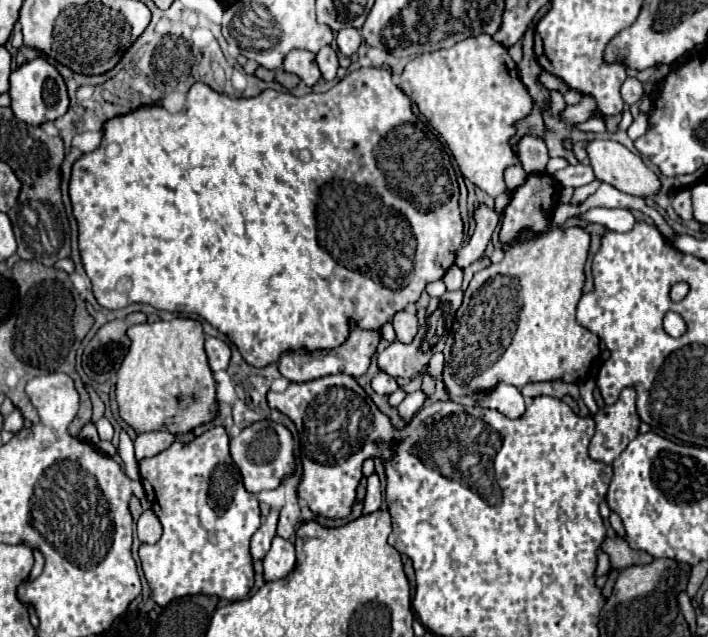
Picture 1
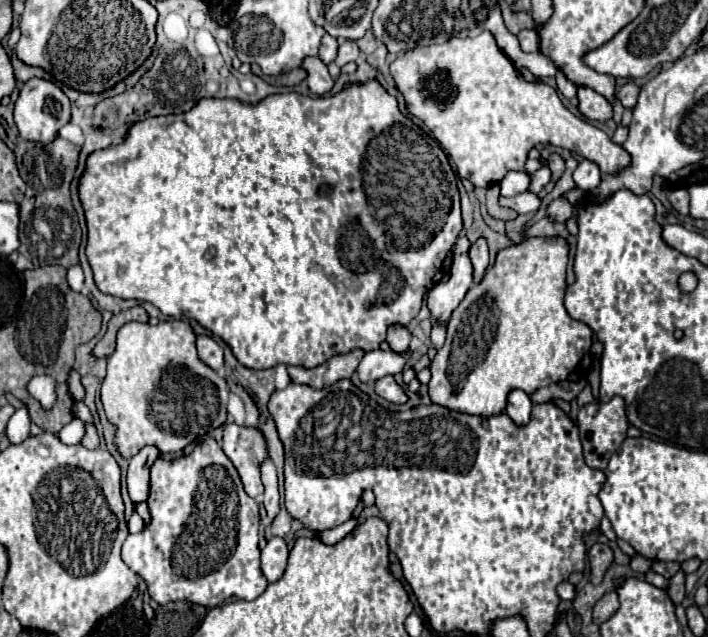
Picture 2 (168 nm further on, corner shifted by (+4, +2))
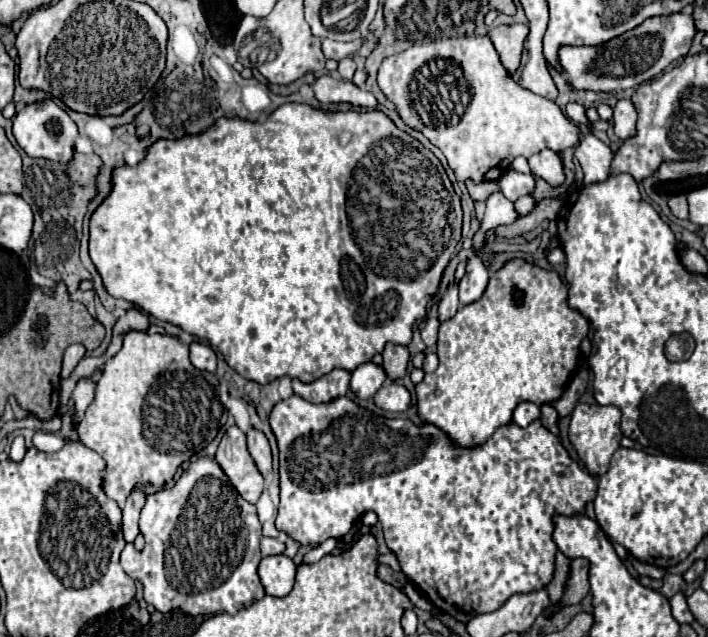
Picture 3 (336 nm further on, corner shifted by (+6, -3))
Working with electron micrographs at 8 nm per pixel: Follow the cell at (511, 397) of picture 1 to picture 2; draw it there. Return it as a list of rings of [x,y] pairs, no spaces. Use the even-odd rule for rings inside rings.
[[[520,389],[508,393],[508,403],[506,403],[504,411],[516,425],[526,425],[528,423],[530,409],[532,409],[532,401],[530,401],[528,393],[524,393]]]

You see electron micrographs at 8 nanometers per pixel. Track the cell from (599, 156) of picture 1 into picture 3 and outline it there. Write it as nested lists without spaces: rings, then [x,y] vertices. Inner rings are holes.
[[[486,36],[478,38],[446,38],[434,42],[414,42],[408,50],[386,58],[378,70],[378,86],[384,96],[396,106],[400,118],[410,126],[420,130],[434,146],[442,150],[448,160],[448,166],[454,170],[458,180],[498,180],[510,166],[516,156],[530,158],[532,154],[550,148],[562,152],[570,146],[576,146],[580,132],[574,122],[570,122],[562,110],[530,90],[518,86],[512,76],[504,70],[498,52]],[[440,108],[454,108],[460,116],[452,120],[452,114],[442,114]]]

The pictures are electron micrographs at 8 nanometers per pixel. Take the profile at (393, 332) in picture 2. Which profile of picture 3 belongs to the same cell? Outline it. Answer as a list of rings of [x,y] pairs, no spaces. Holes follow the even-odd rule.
[[[386,344],[384,352],[382,352],[382,368],[388,376],[388,380],[398,380],[406,374],[408,370],[408,362],[410,362],[410,352],[404,346],[396,346],[396,344]]]

